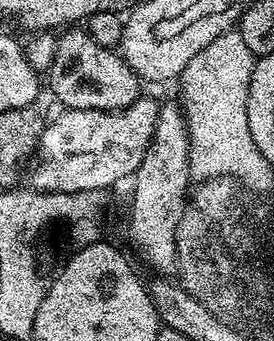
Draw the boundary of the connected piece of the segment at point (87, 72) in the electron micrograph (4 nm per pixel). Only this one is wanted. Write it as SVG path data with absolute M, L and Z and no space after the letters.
M80 27L65 28L63 32L56 37L56 54L53 57L53 65L46 72L46 85L47 88L48 85L52 88L53 95L61 101L61 106L63 106L64 109L124 109L130 103L134 103L139 97L141 97L142 89L140 88L142 88L142 82L140 78L136 76L135 71L124 62L123 56L117 55L115 52L112 54L110 50L103 49L103 47L105 46L101 44L99 40L93 38L89 32Z

